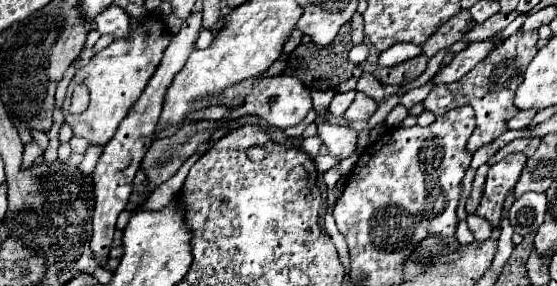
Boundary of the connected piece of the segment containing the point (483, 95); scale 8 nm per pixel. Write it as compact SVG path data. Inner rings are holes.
M520 31L516 35L510 35L500 47L496 47L488 55L484 63L478 63L478 67L474 67L474 71L470 71L466 79L458 79L458 83L450 83L446 87L434 85L428 97L422 101L424 109L432 111L434 115L444 115L444 111L450 111L458 105L470 105L476 113L476 129L468 139L466 151L476 153L480 147L492 143L502 133L506 133L508 119L512 119L518 113L518 107L514 107L514 91L522 83L528 63L538 53L536 41L538 41L536 31L528 31L528 33Z

